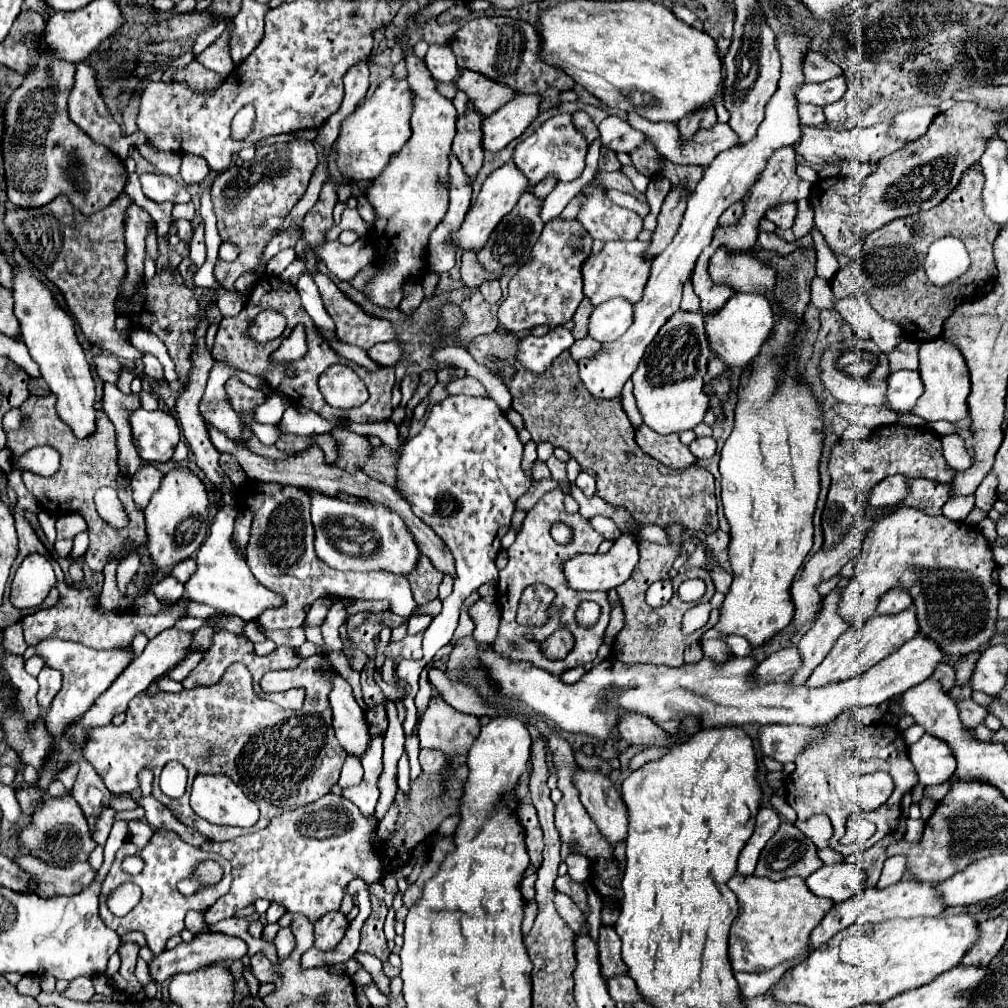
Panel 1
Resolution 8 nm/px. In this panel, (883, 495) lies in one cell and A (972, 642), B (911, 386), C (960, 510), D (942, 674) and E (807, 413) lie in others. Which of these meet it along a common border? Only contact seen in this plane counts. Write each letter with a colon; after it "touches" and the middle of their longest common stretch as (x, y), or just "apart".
A: touches (881, 506)
B: apart
C: apart
D: apart
E: apart

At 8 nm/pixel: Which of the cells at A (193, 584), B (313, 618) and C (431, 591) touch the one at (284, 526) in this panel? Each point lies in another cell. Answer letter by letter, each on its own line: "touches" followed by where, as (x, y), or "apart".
A: touches (265, 587)
B: touches (323, 597)
C: touches (410, 589)

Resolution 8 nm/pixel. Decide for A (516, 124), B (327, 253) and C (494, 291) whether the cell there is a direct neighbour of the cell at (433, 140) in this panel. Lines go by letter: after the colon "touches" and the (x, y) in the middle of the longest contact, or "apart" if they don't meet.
A: apart
B: touches (376, 250)
C: apart

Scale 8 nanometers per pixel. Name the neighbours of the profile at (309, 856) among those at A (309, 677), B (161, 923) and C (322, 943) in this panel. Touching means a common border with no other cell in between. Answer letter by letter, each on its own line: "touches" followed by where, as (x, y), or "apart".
A: touches (271, 819)
B: touches (230, 872)
C: touches (325, 913)

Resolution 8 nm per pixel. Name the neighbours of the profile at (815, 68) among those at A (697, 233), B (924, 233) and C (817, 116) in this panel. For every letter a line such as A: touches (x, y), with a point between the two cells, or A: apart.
A: touches (803, 66)
B: apart
C: apart

